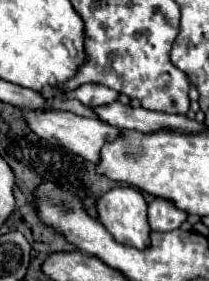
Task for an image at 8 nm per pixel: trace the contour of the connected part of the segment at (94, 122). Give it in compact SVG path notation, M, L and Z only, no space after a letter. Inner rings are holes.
M39 109L39 111L25 111L23 119L27 123L27 127L39 137L49 141L51 145L59 145L69 149L75 155L81 155L83 159L95 163L95 159L99 159L99 147L103 147L103 143L107 143L107 139L115 139L115 135L119 135L117 127L111 127L99 119L91 119L91 117L79 117L71 111L51 111L51 109Z

